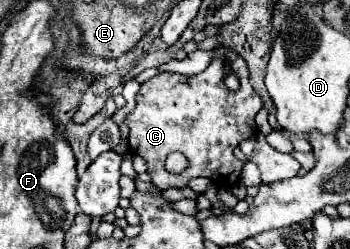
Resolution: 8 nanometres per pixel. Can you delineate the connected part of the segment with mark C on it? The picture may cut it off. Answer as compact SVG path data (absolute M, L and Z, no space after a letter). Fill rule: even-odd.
M216 47L212 63L198 75L188 77L180 73L158 73L156 77L144 81L136 95L136 109L126 117L124 123L130 127L130 151L146 159L146 173L160 191L170 187L188 187L188 181L196 177L210 177L216 183L224 181L224 187L230 189L240 181L240 171L244 165L234 157L232 149L256 133L254 117L260 109L262 99L248 81L246 61L230 47ZM228 67L240 77L238 93L230 93L224 85ZM174 151L184 153L190 161L190 169L186 169L182 175L170 175L164 169L166 157Z

